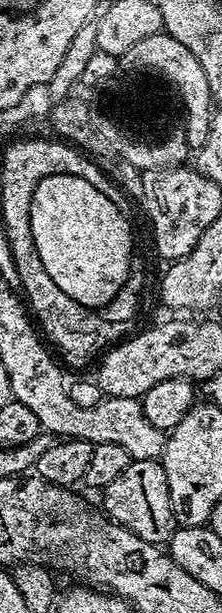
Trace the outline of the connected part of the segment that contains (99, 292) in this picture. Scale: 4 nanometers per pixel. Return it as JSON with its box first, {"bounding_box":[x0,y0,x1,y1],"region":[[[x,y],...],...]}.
{"bounding_box":[30,175,132,309],"region":[[[47,175],[34,189],[30,205],[30,229],[34,245],[50,281],[74,301],[91,309],[105,307],[122,289],[132,263],[132,227],[123,215],[121,204],[110,201],[90,181],[70,175]]]}

